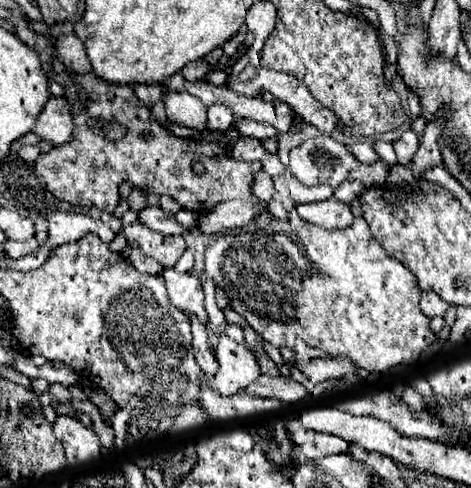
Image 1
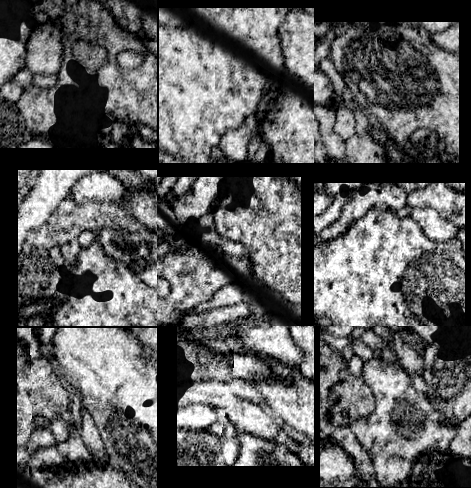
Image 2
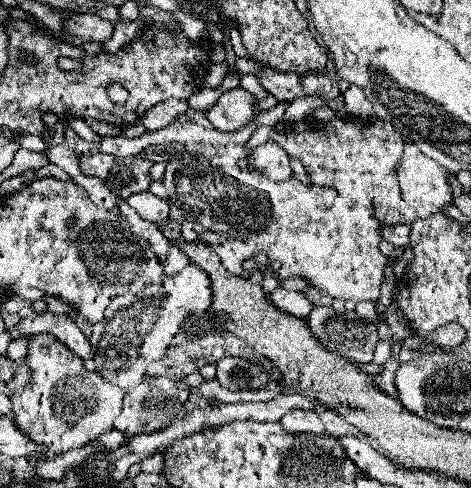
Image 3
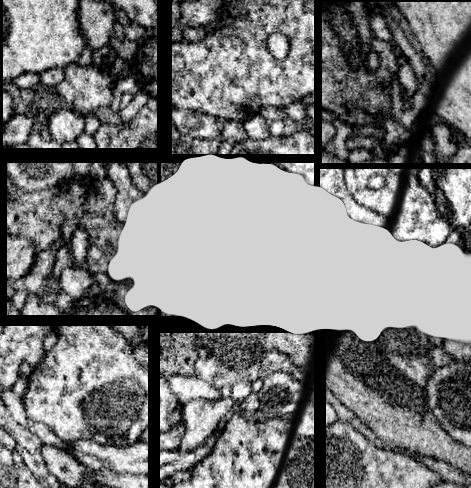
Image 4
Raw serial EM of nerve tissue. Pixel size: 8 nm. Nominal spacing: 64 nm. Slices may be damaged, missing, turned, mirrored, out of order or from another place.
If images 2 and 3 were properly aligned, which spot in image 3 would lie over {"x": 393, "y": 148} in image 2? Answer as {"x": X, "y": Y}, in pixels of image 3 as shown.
{"x": 227, "y": 274}

